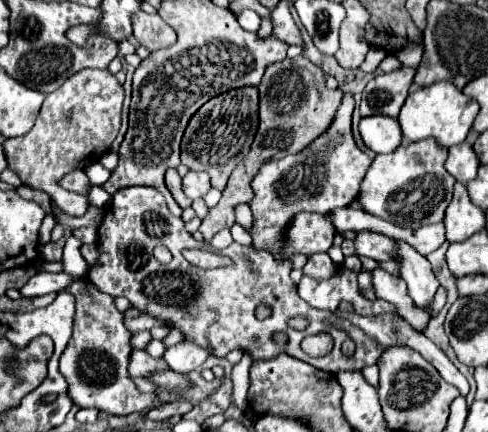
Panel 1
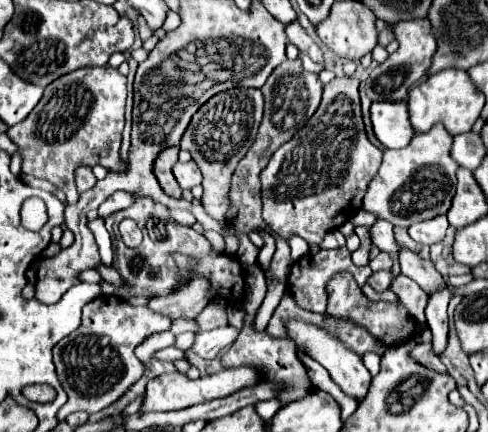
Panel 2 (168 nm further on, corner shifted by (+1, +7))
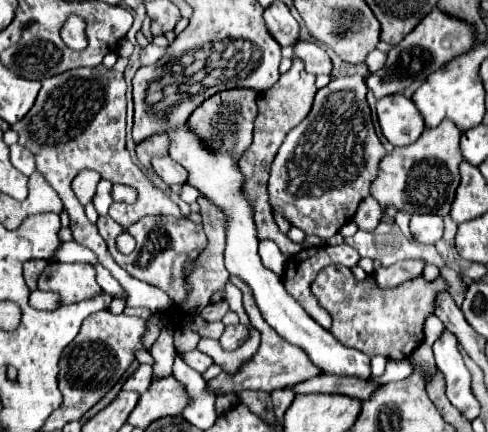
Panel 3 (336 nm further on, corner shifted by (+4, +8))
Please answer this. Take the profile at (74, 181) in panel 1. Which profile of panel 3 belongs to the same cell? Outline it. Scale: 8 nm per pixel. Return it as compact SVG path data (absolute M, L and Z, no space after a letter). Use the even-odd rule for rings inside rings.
M81 170L77 174L77 178L73 180L73 190L75 190L75 196L79 198L79 202L85 206L93 200L95 196L95 188L97 188L97 182L101 180L101 176L93 170Z

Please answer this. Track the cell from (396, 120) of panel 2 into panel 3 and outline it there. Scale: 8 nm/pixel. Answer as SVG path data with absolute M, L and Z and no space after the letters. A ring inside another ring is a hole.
M391 94L377 102L377 116L385 138L393 146L413 144L425 130L425 122L411 98Z

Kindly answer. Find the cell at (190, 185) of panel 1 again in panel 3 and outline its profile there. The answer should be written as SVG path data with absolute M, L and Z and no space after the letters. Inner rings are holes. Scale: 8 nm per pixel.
M155 156L151 160L153 172L165 182L165 184L185 184L185 168L171 160L169 156Z

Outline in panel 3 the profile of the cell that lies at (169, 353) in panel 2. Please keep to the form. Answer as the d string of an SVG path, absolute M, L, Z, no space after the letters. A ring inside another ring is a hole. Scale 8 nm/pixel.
M191 350L191 352L185 352L181 356L185 356L185 362L191 368L195 368L197 372L205 372L213 364L213 358L207 356L207 354L203 354L203 352L199 352L199 350Z

